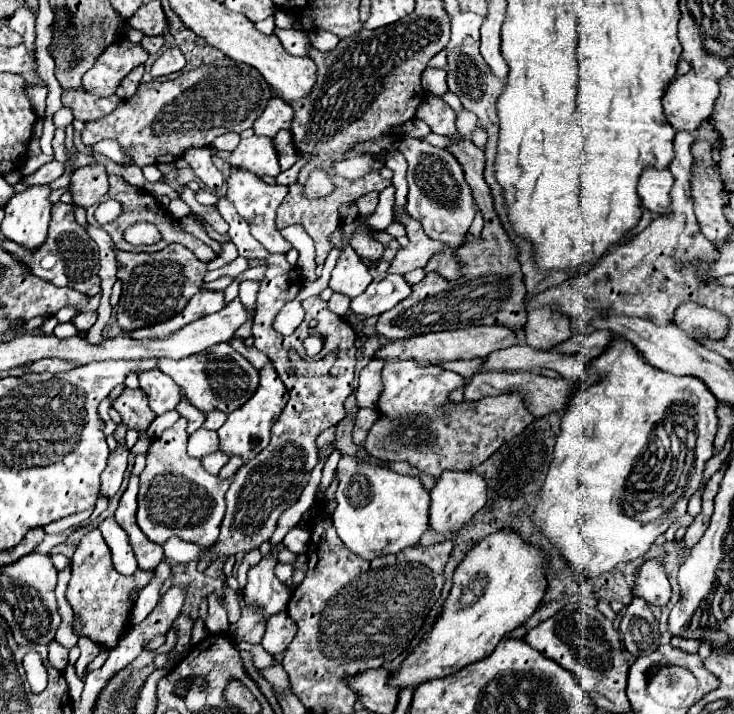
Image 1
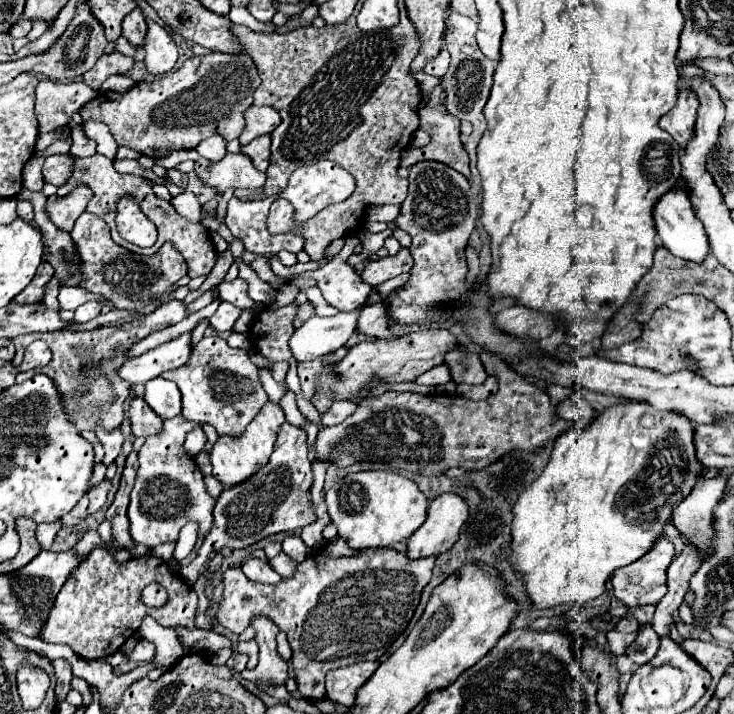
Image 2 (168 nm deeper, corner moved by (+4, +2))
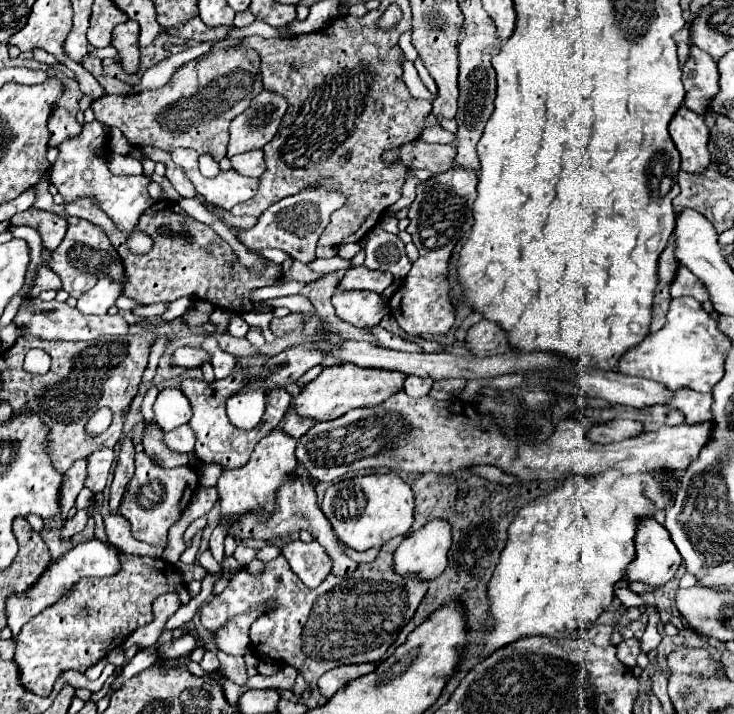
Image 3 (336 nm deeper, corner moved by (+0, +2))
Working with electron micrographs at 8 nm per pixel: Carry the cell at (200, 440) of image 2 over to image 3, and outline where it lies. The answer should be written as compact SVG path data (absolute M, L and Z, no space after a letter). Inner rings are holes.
M185 424L185 426L179 426L171 432L165 432L163 434L163 442L165 446L169 446L169 450L173 452L179 452L179 454L193 454L195 456L195 434L193 430Z

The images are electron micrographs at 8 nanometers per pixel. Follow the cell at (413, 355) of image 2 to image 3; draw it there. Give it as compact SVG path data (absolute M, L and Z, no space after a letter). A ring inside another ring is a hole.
M351 364L331 366L323 368L323 372L305 388L299 392L299 396L291 398L291 408L301 418L311 418L317 422L333 420L337 416L343 416L345 412L353 408L369 408L377 406L383 400L387 400L391 394L395 394L403 386L405 374L401 372L389 372L389 370L375 370L375 368L359 368Z

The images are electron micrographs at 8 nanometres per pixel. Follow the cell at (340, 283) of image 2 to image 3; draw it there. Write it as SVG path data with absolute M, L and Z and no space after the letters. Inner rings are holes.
M335 292L333 294L335 314L355 328L371 330L389 312L387 302L373 292Z

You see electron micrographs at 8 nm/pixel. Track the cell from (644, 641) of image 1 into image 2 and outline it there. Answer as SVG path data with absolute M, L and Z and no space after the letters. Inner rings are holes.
M639 624L637 638L627 646L625 656L631 658L635 664L649 662L659 648L659 634L653 630L651 624Z

